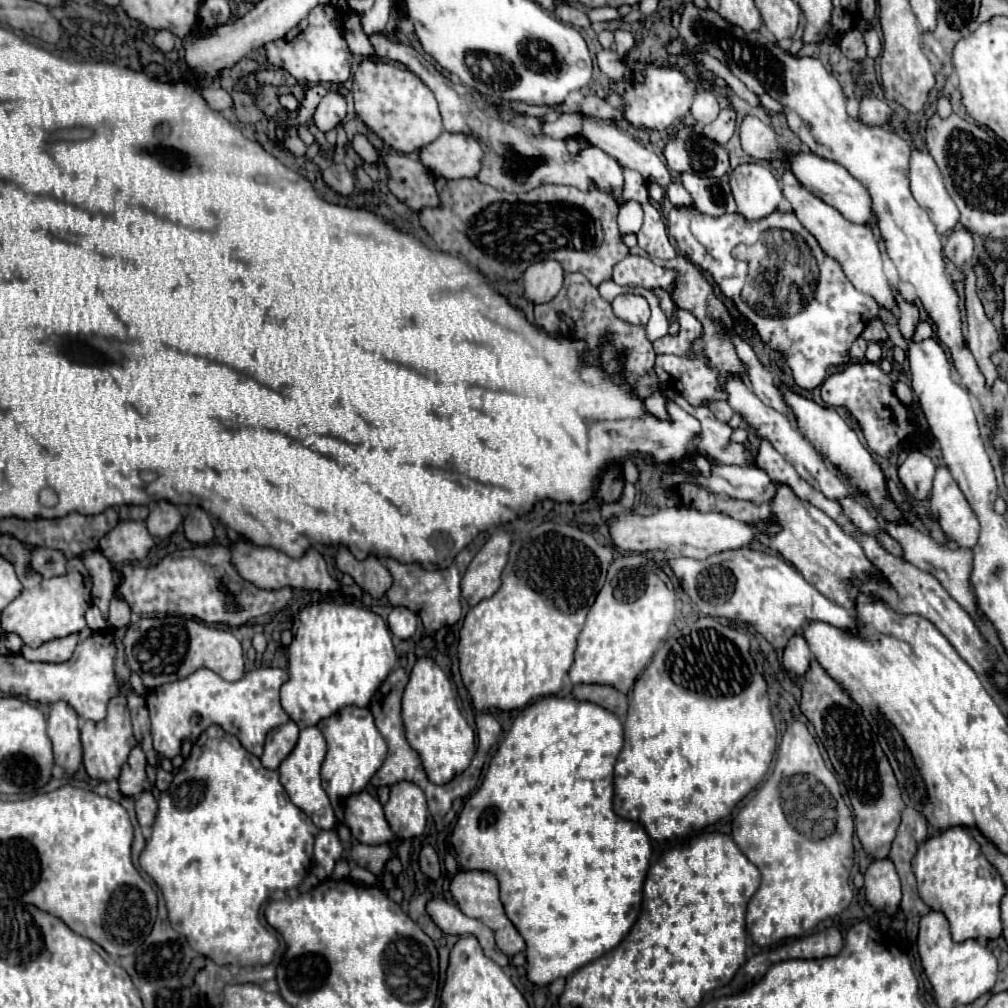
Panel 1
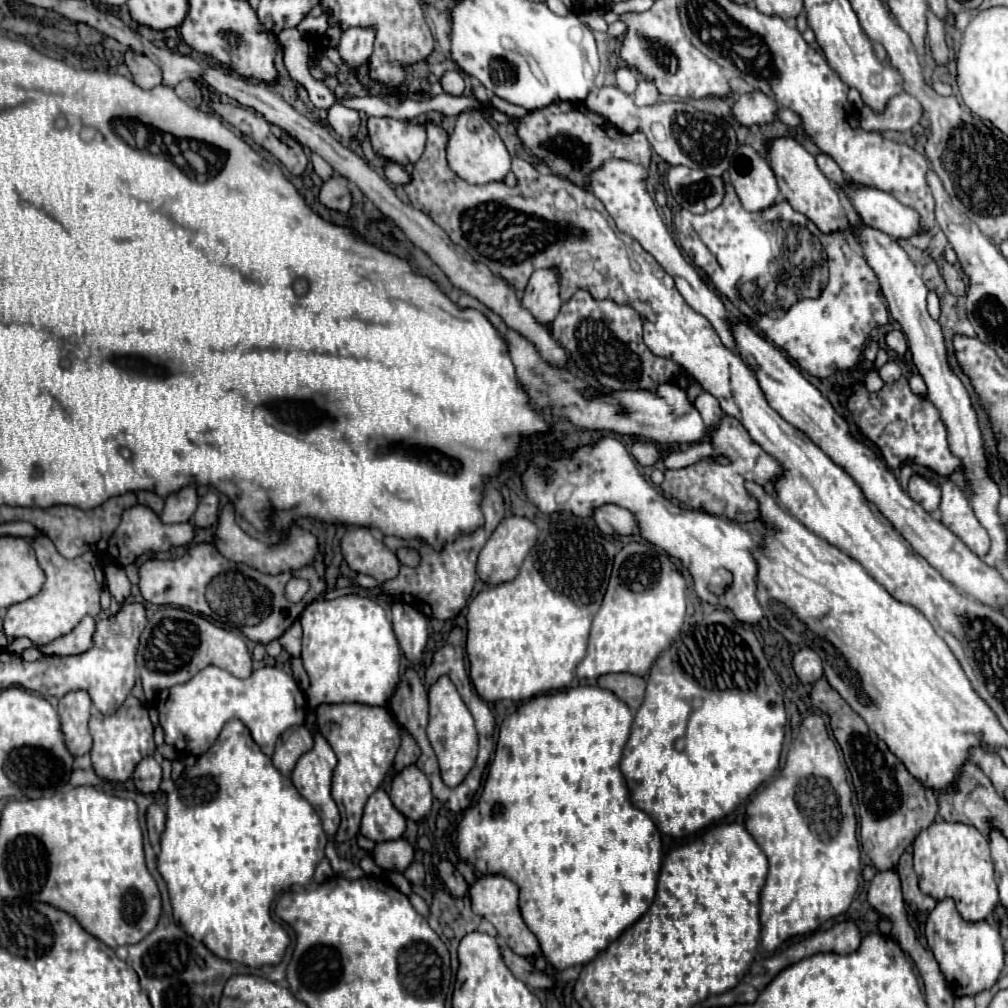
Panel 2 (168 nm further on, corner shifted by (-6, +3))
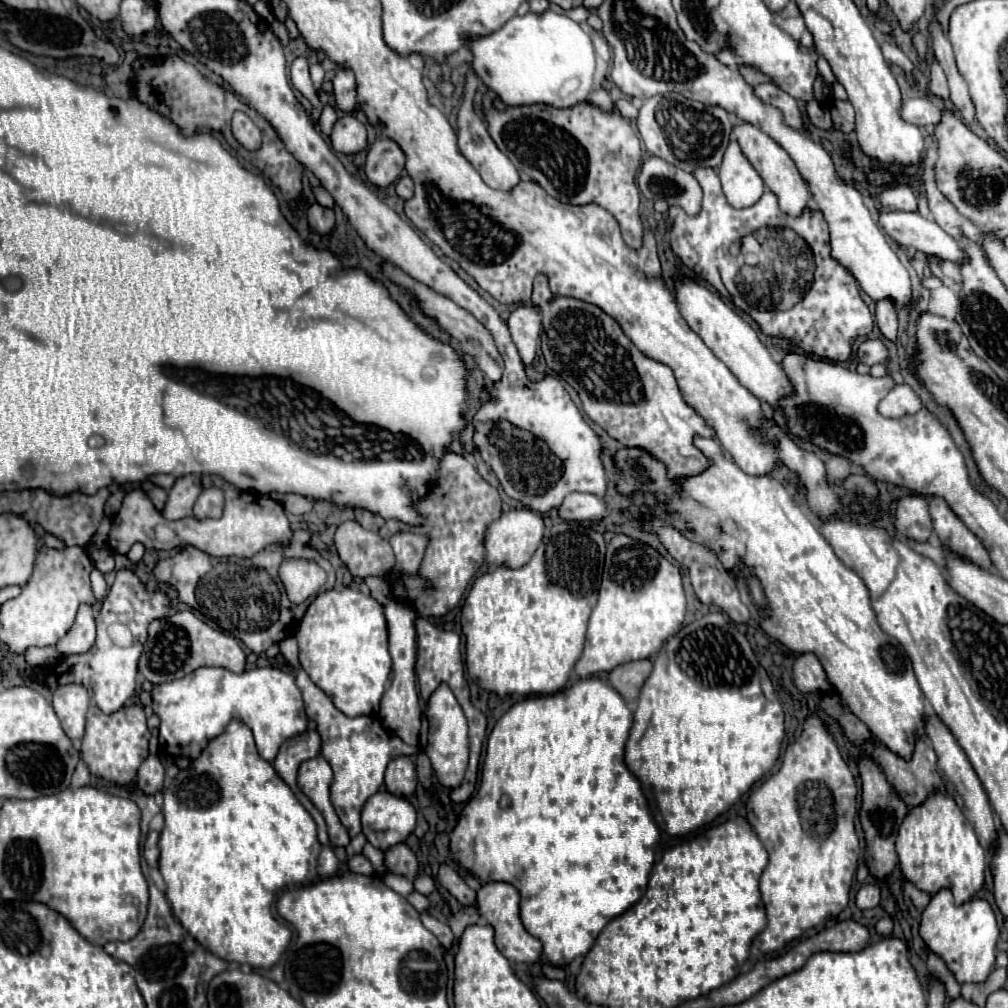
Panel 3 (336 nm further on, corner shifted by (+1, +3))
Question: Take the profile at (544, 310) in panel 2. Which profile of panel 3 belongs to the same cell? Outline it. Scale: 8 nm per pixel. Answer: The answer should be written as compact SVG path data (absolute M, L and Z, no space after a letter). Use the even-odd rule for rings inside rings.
M533 305L517 307L511 317L507 319L507 327L511 329L511 339L521 355L525 365L531 365L537 353L537 343L541 335L541 315L539 309Z

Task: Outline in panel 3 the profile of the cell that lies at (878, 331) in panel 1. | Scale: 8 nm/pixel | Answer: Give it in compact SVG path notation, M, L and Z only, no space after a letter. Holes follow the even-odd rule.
M881 299L875 303L875 323L879 325L881 333L895 341L897 337L897 307L891 299Z

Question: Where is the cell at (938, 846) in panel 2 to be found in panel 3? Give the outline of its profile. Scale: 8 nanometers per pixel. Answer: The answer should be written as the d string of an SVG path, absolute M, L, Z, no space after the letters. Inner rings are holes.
M933 791L931 797L923 801L923 805L909 809L899 827L897 855L903 877L929 895L949 887L955 901L961 905L983 887L987 853L981 847L973 825L963 817L963 811L947 793Z

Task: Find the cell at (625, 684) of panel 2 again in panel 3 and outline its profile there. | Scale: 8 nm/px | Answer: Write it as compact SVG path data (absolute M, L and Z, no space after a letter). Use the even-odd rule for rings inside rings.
M639 659L639 661L629 661L619 667L615 667L609 673L609 683L621 693L621 697L627 703L633 703L641 691L641 685L651 673L651 659Z

